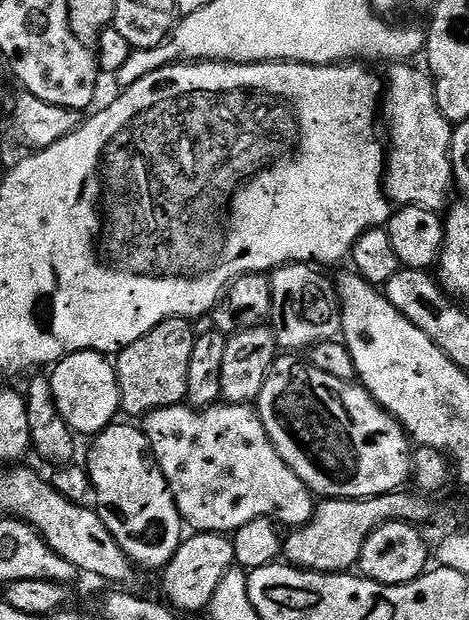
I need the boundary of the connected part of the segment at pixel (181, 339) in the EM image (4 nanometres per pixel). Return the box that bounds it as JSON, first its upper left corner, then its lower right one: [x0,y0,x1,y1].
[115,318,198,416]

